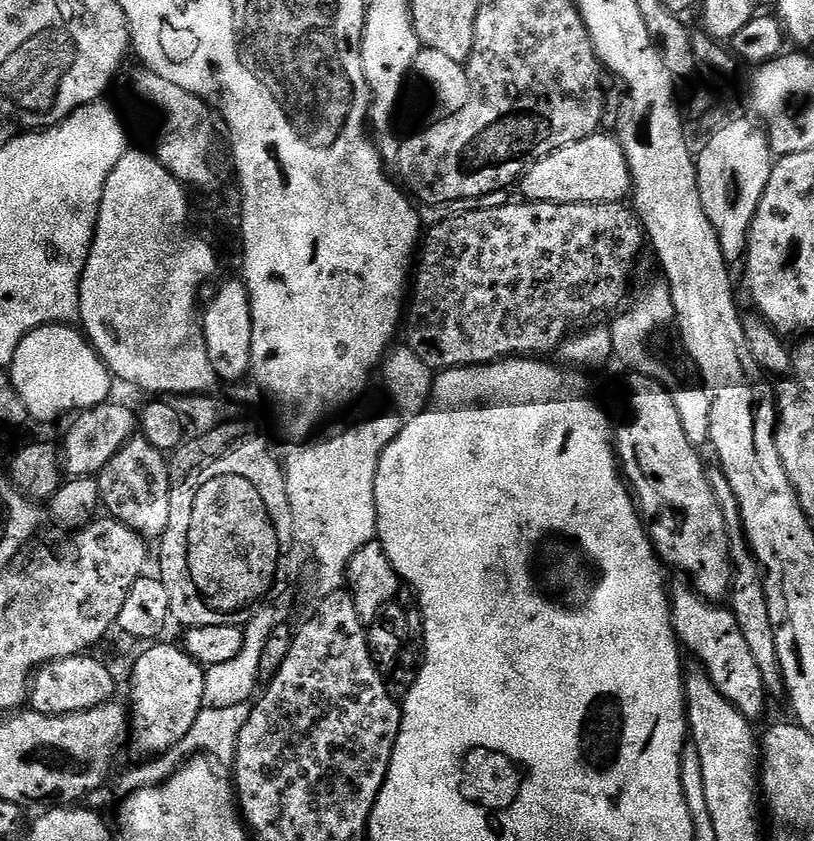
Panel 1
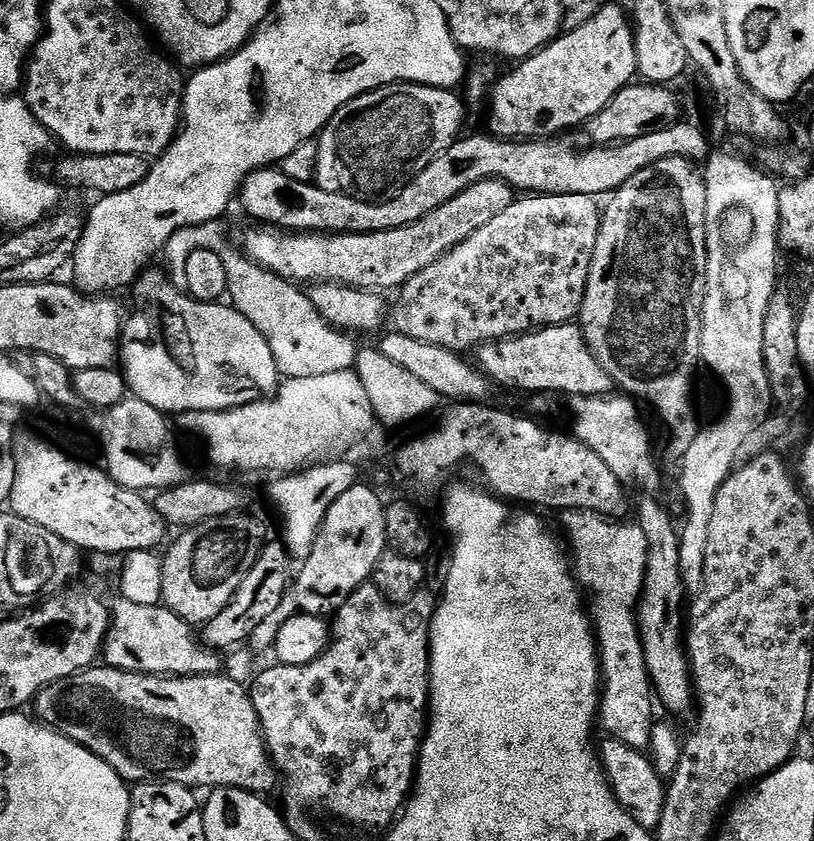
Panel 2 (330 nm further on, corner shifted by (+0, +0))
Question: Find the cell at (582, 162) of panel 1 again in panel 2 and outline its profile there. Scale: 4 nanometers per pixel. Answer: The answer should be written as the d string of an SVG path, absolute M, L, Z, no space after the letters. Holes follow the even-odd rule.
M484 180L458 194L458 198L452 198L446 202L446 206L438 206L426 218L414 222L410 226L402 226L398 230L386 230L374 234L358 234L357 236L338 236L335 234L289 234L284 230L260 230L264 232L252 232L244 240L243 251L248 259L259 264L266 271L280 276L282 279L295 282L297 285L316 286L321 282L329 285L344 285L347 288L367 289L373 293L383 293L383 288L399 290L406 281L414 278L426 266L430 266L446 255L452 248L466 242L468 238L482 226L494 222L498 214L502 214L514 203L514 190L503 180Z

